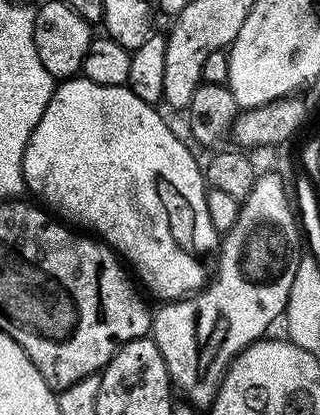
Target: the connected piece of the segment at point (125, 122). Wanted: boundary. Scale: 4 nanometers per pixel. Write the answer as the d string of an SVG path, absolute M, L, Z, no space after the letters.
M82 75L66 78L56 86L54 95L50 97L37 127L34 128L33 135L30 136L29 143L26 144L22 159L22 173L26 188L39 196L40 199L38 198L38 200L44 206L50 207L60 218L66 219L68 222L74 223L76 226L82 227L94 236L106 241L126 262L130 272L138 278L142 288L152 298L154 298L153 296L163 297L159 299L169 302L177 301L181 297L189 297L206 286L213 273L212 258L216 256L221 234L216 231L212 221L209 220L207 189L205 184L203 185L203 173L199 170L194 155L187 150L186 143L179 138L182 136L166 125L165 118L161 113L158 113L159 111L158 108L145 103L143 99L138 99L137 95L134 95L127 86L97 84Z

